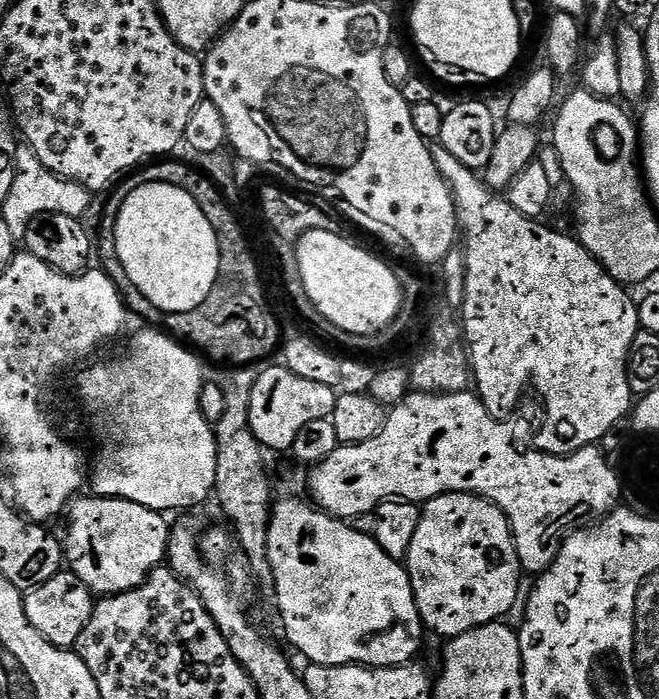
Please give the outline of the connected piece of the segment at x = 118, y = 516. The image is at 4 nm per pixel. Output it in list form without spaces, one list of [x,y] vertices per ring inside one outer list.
[[[80,494],[73,499],[70,507],[67,509],[66,517],[68,516],[68,537],[63,537],[62,551],[67,567],[70,571],[84,583],[89,590],[91,590],[97,597],[103,598],[105,596],[117,596],[123,592],[134,590],[138,586],[142,586],[142,582],[150,575],[154,569],[161,567],[165,563],[168,555],[168,537],[170,535],[170,524],[165,513],[155,512],[146,506],[138,506],[138,502],[130,502],[129,500],[119,500],[116,496],[98,496],[95,494]]]

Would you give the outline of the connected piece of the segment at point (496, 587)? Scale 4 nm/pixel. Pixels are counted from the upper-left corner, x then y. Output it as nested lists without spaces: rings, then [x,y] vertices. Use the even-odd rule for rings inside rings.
[[[447,492],[423,505],[406,567],[425,629],[443,638],[503,621],[522,590],[520,555],[508,516],[497,504],[468,492]]]

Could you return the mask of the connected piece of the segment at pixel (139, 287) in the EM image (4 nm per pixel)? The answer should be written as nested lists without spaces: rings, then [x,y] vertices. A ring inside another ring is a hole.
[[[163,182],[144,184],[138,190],[134,190],[134,194],[130,194],[126,198],[122,210],[116,215],[116,256],[120,259],[120,265],[126,270],[130,282],[136,287],[136,290],[145,296],[153,309],[161,308],[161,313],[164,314],[194,310],[194,306],[201,304],[210,294],[210,290],[216,284],[220,273],[221,256],[218,254],[218,238],[214,234],[214,226],[210,226],[210,222],[206,222],[206,214],[202,214],[198,202],[194,202],[194,198],[190,198],[190,194],[186,194],[186,190],[175,188]]]

